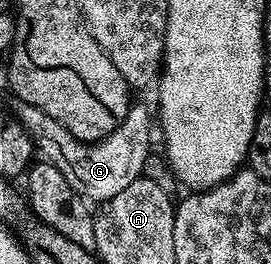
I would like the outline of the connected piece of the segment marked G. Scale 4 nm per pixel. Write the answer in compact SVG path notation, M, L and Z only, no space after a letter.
M20 103L20 115L18 114L18 121L28 132L32 139L33 148L37 152L40 151L45 160L54 164L56 168L62 173L62 177L66 177L66 181L70 181L70 185L89 201L105 201L114 197L116 193L121 193L135 179L141 178L145 174L144 163L150 154L148 142L152 139L152 127L154 131L154 123L148 120L148 111L144 107L136 107L136 105L129 106L124 124L114 133L110 133L105 139L100 139L97 143L83 143L81 139L76 139L66 128L58 125L58 121L54 121L54 117L50 117L46 113L42 113L42 109L38 109L29 103Z

